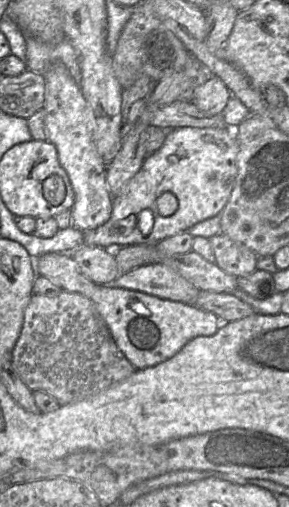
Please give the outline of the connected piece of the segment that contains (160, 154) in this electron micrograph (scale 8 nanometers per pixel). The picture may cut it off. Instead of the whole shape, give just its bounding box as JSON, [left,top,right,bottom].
[83,127,238,249]

